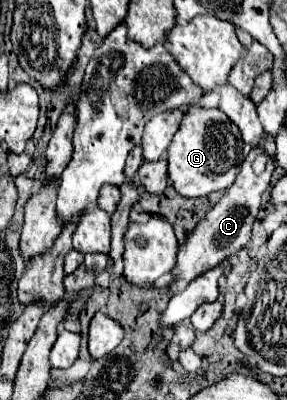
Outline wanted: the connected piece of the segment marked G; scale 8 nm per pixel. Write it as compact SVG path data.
M190 107L168 147L168 177L182 197L204 197L212 191L226 191L244 161L240 129L220 111Z

